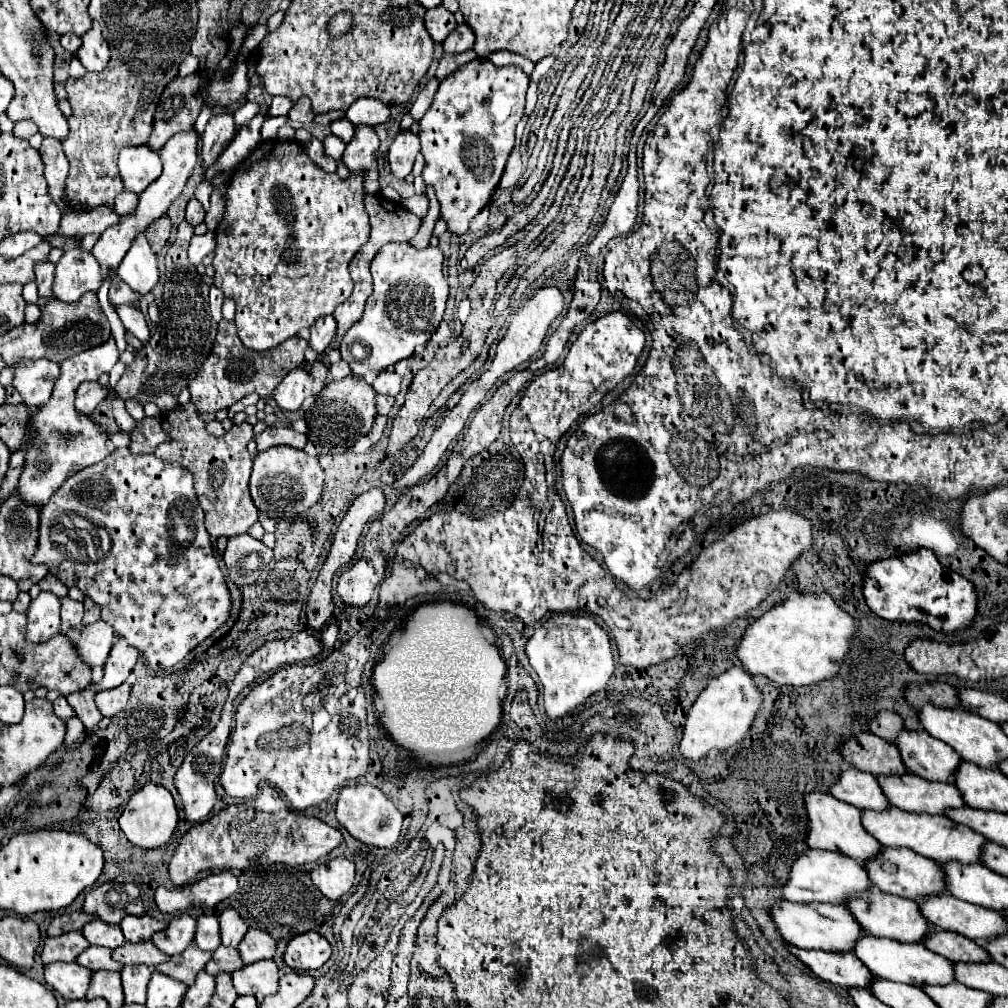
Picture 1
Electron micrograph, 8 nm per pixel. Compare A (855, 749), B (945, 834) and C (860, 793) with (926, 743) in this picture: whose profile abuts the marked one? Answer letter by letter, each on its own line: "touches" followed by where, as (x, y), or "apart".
A: touches (900, 756)
B: apart
C: apart

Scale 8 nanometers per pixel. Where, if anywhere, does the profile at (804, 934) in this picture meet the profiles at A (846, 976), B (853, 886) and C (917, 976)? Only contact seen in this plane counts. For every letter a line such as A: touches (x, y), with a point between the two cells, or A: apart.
A: touches (818, 949)
B: touches (813, 901)
C: touches (855, 942)

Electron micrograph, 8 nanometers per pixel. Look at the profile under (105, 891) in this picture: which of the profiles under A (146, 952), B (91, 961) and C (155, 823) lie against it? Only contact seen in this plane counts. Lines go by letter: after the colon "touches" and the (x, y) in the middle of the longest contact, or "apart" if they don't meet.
A: apart
B: apart
C: apart

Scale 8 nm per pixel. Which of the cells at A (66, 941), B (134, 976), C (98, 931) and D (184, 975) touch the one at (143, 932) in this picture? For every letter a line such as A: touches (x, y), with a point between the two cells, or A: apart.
A: apart
B: apart
C: touches (123, 933)
D: apart

